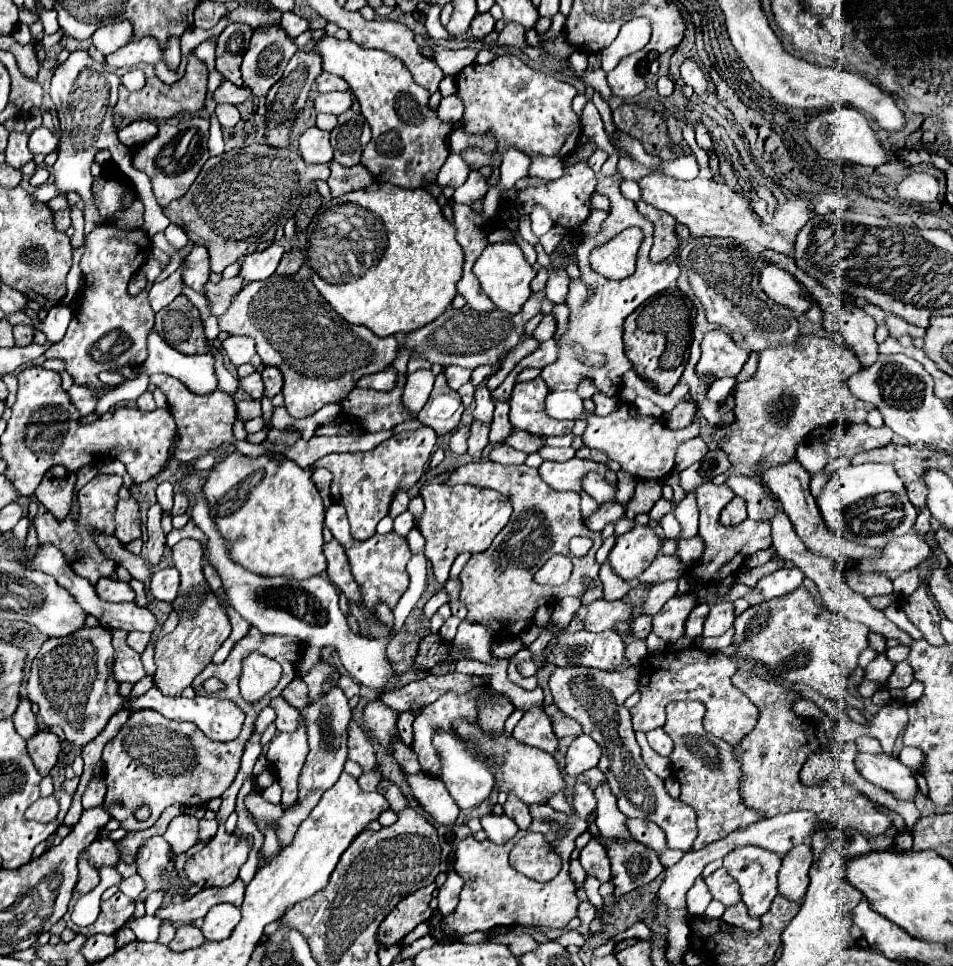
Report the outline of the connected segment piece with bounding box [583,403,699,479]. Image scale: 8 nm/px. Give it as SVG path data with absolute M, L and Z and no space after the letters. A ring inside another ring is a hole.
M619 403L617 409L607 417L589 415L587 417L589 427L583 433L583 447L605 451L609 459L617 461L623 471L627 471L637 479L665 479L665 475L669 475L671 469L675 467L677 447L699 435L699 423L691 423L685 429L673 431L673 429L667 429L655 417L637 415L637 409L631 409L631 407L633 405Z

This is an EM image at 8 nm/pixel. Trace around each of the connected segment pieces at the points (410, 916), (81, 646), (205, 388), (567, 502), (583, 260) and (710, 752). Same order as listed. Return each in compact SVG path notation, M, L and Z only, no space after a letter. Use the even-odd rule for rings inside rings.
M435 883L407 895L403 903L399 903L383 921L379 927L379 941L383 945L399 943L409 931L413 931L421 921L427 921L431 917L431 899L433 891L437 889Z
M83 627L81 631L75 631L73 635L67 635L63 639L47 639L37 657L31 661L31 669L29 669L29 679L27 679L27 697L31 703L39 705L39 721L45 727L61 727L65 731L65 739L67 743L75 745L75 747L85 747L89 741L93 741L109 723L109 719L123 709L125 705L131 707L131 711L137 711L137 707L133 707L133 699L123 697L119 693L119 683L117 679L111 675L111 667L113 667L113 647L111 647L111 633L105 627Z
M153 329L147 335L149 357L143 363L145 379L153 373L167 373L183 381L193 393L205 395L217 389L217 379L213 371L213 357L205 355L183 355L163 341L163 337Z
M471 461L455 469L449 485L467 483L475 487L495 489L503 497L513 503L513 513L507 527L493 539L491 547L479 555L471 555L467 565L463 567L461 579L461 601L467 607L467 621L481 623L489 627L495 635L519 635L541 603L557 603L567 595L581 595L583 585L581 579L589 577L597 581L599 563L595 561L595 553L601 547L603 539L601 533L589 531L583 523L579 511L579 493L561 493L553 491L543 479L539 471L527 465L499 465L493 461ZM581 535L593 539L593 547L585 557L575 557L569 551L571 537ZM555 553L563 553L573 561L571 579L565 585L551 587L551 585L537 585L533 581L533 573Z
M625 201L623 221L605 221L603 227L601 227L601 233L597 237L593 237L593 239L581 237L579 243L581 245L577 245L577 259L579 259L581 277L577 281L569 283L569 295L567 295L567 301L565 301L571 309L571 317L569 317L571 323L569 323L567 333L561 339L557 339L557 345L559 345L557 363L547 365L541 371L541 377L545 379L545 383L549 387L561 385L561 381L581 381L581 379L587 377L597 385L599 393L605 393L609 397L617 397L617 393L621 389L621 375L631 369L631 361L625 357L625 351L623 351L623 323L625 323L625 317L629 313L633 313L649 297L665 291L679 277L679 265L677 263L667 263L667 261L653 263L649 259L649 249L653 245L653 223L647 221L643 215L639 215L633 201ZM629 227L639 227L643 231L645 245L639 247L635 273L629 275L627 279L611 281L611 279L607 279L607 277L603 277L603 275L599 275L597 271L591 269L589 255L595 247L605 245L609 239L613 239L615 235L619 235L621 231L625 231ZM575 345L579 345L587 351L603 353L605 355L605 365L601 369L589 367L585 361L577 359Z
M673 701L667 705L667 723L663 727L673 739L669 761L675 779L681 783L681 801L691 805L697 813L699 835L693 849L703 849L731 831L745 829L749 823L763 819L761 813L743 807L739 795L739 763L735 761L729 743L703 729L703 715L705 707L699 701Z

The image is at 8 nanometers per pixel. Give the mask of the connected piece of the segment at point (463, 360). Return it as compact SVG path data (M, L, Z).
M537 291L529 297L525 307L517 315L505 313L501 309L493 309L489 313L477 313L471 307L453 309L449 307L439 319L433 323L405 335L405 349L411 353L411 357L425 357L429 363L439 365L461 365L469 369L477 369L481 365L501 365L501 361L519 345L525 341L525 323L541 313L541 301L545 297L545 291Z

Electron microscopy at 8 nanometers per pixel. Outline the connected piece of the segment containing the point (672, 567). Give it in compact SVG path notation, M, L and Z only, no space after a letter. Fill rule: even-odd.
M657 555L657 559L651 563L647 571L639 575L639 581L647 583L663 583L667 579L677 579L685 573L685 565L679 561L679 557L667 557L667 555Z

